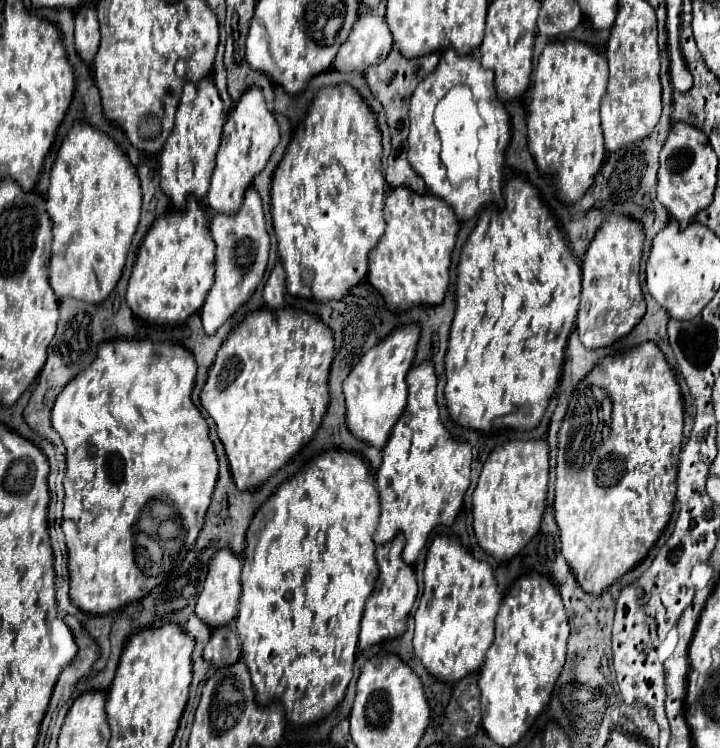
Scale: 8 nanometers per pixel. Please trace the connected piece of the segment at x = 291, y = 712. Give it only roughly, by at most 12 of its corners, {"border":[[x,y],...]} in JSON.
{"border":[[331,449],[257,509],[237,635],[257,701],[341,703],[379,493]]}

